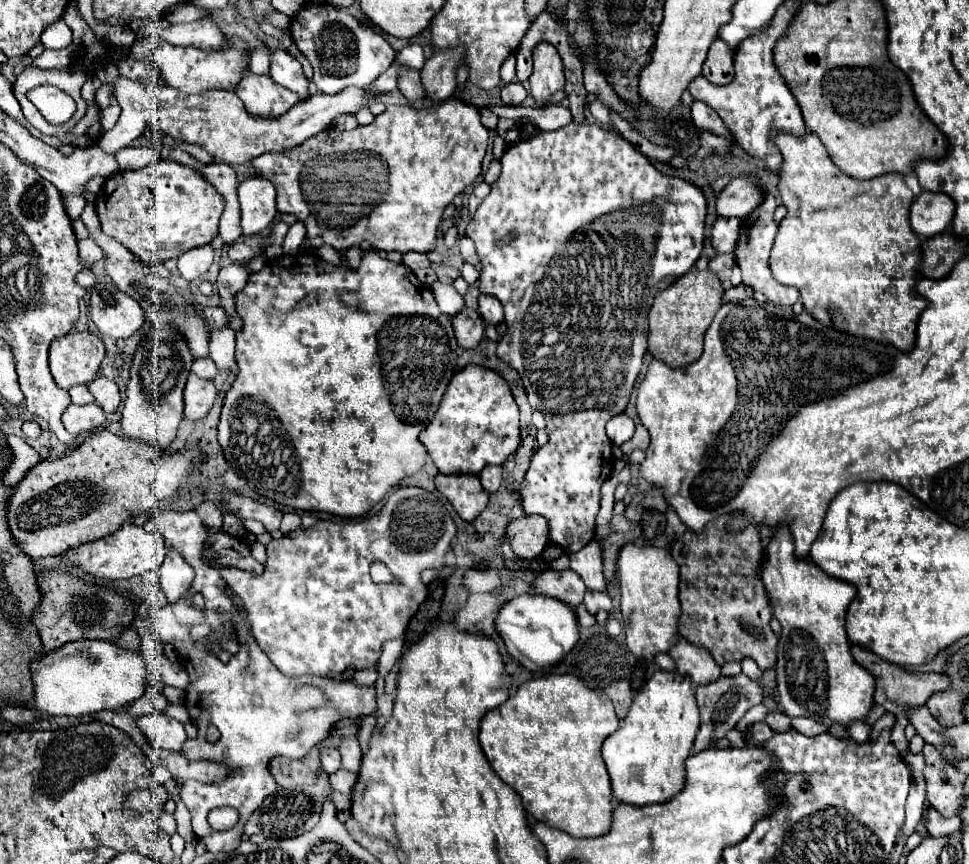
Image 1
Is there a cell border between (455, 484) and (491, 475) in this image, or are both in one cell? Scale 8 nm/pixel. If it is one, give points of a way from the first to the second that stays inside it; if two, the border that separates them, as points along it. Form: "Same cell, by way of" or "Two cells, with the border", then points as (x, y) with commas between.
Two cells, with the border (479, 475), (483, 488), (487, 490), (487, 492), (490, 492), (492, 495)

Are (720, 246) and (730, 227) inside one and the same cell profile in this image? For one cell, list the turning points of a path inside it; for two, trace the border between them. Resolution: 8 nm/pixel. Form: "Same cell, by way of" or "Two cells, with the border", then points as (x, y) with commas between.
Same cell, by way of (729, 238)

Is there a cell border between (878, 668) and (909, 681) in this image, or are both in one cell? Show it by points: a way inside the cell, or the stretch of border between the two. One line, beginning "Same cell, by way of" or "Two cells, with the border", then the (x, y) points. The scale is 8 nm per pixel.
Same cell, by way of (894, 669)

